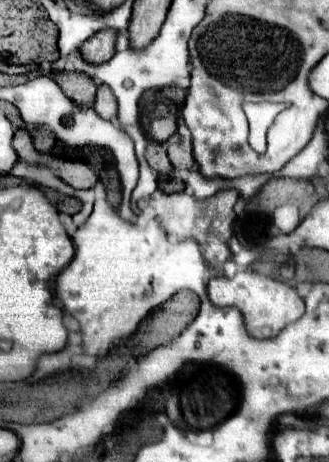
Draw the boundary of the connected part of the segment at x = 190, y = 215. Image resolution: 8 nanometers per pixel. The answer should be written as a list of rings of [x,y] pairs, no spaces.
[[[221,190],[217,192],[215,196],[199,202],[199,200],[193,200],[193,196],[187,196],[185,192],[181,194],[155,194],[153,196],[153,204],[159,212],[159,218],[163,220],[163,228],[167,230],[169,236],[173,236],[175,240],[187,240],[187,238],[193,238],[199,242],[201,250],[203,250],[203,256],[207,260],[207,264],[211,268],[215,268],[219,274],[221,274],[221,264],[231,256],[231,250],[229,250],[229,238],[231,238],[231,224],[235,220],[235,212],[233,212],[233,206],[237,202],[239,194],[237,190]]]

